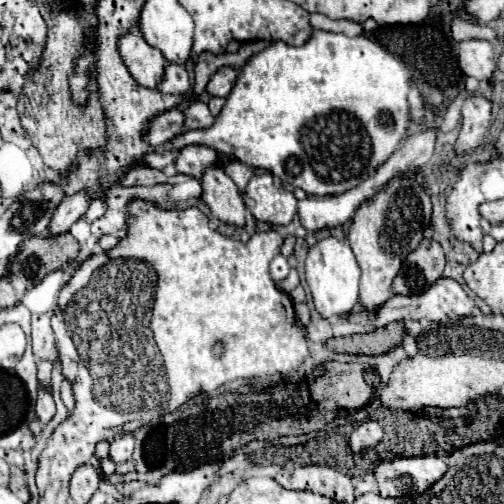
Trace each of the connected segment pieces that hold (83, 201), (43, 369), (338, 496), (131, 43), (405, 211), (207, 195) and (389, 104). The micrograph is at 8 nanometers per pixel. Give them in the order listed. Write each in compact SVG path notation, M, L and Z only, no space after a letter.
M80 190L72 196L66 196L60 202L60 208L56 208L56 216L52 216L52 224L50 224L50 236L60 234L70 230L70 226L82 216L86 214L90 202L94 200L94 196L88 190Z
M40 360L38 362L38 380L46 388L50 388L50 372L52 372L52 362L50 360Z
M286 466L276 474L276 480L288 490L310 490L336 502L354 500L350 476L330 466Z
M126 32L118 38L118 52L138 84L156 88L166 64L166 58L158 48L152 48L140 34Z
M418 168L396 174L384 188L380 188L370 200L362 202L350 220L348 242L360 266L360 300L364 308L378 308L392 296L390 284L400 270L400 264L408 252L412 252L424 238L424 228L430 224L432 204L422 184Z
M214 164L208 166L200 178L202 184L202 200L208 204L210 212L234 226L244 226L244 216L246 216L246 206L242 202L240 190L232 182L232 178L224 172L222 166Z
M316 30L302 46L272 42L238 70L234 88L226 96L226 104L212 126L184 130L170 140L168 148L146 152L142 158L134 160L130 168L150 166L164 170L174 164L174 152L192 144L202 144L220 154L234 156L250 168L264 168L278 176L282 184L302 188L306 194L344 194L372 176L372 172L400 148L408 126L408 90L406 66L366 36L350 38Z

